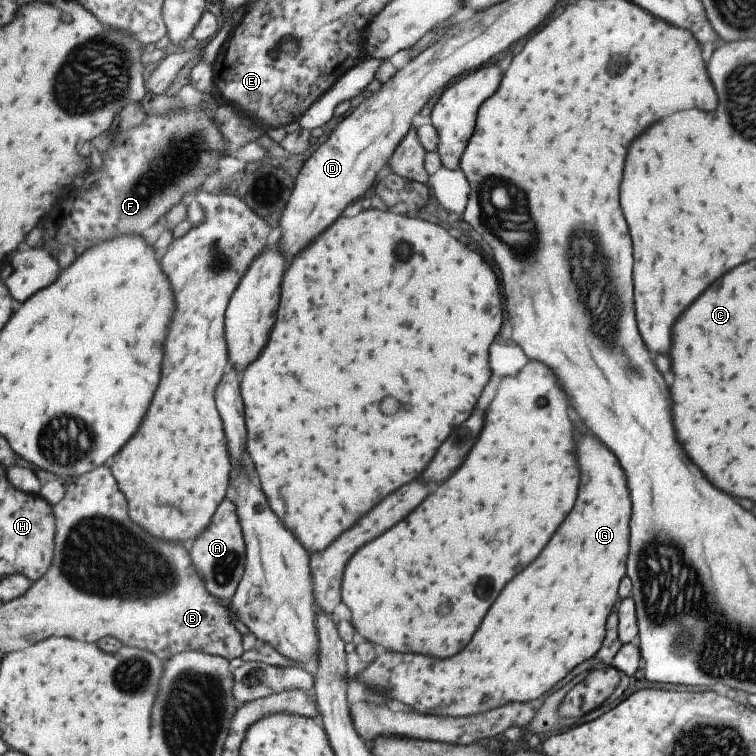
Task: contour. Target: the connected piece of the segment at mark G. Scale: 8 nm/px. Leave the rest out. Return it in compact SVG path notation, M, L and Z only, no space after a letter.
M581 436L577 442L577 462L581 470L577 500L567 518L555 530L553 538L541 550L539 558L521 570L495 598L485 618L481 620L471 642L451 658L437 660L419 654L391 654L383 652L369 662L355 676L355 682L367 688L383 692L385 698L397 700L415 712L441 716L471 716L511 702L527 702L543 698L560 685L562 678L579 664L591 658L603 642L605 618L609 616L617 600L617 584L625 574L627 556L627 522L631 514L631 502L627 498L625 480L613 454L589 436Z

